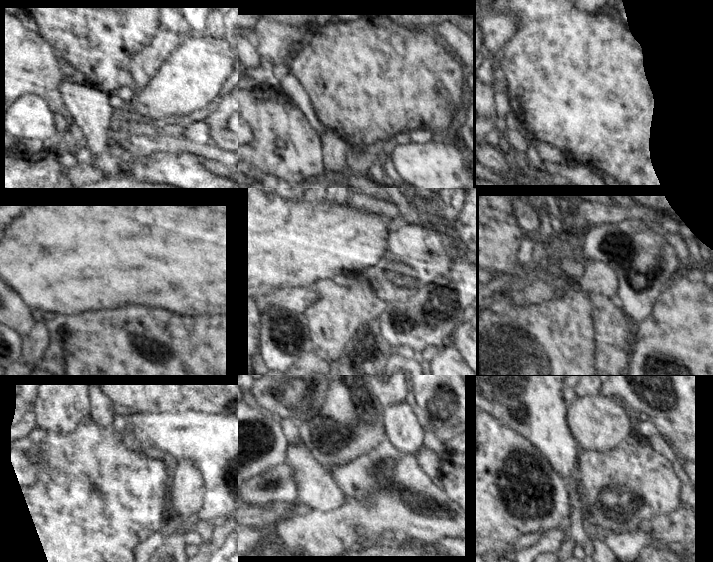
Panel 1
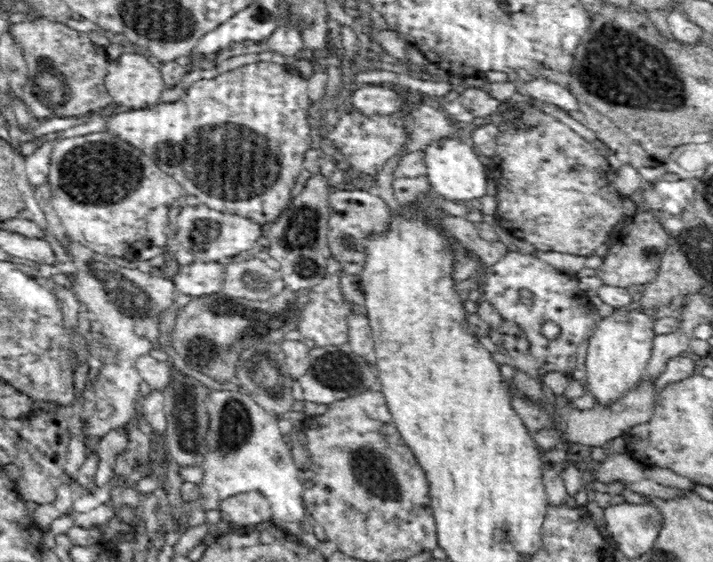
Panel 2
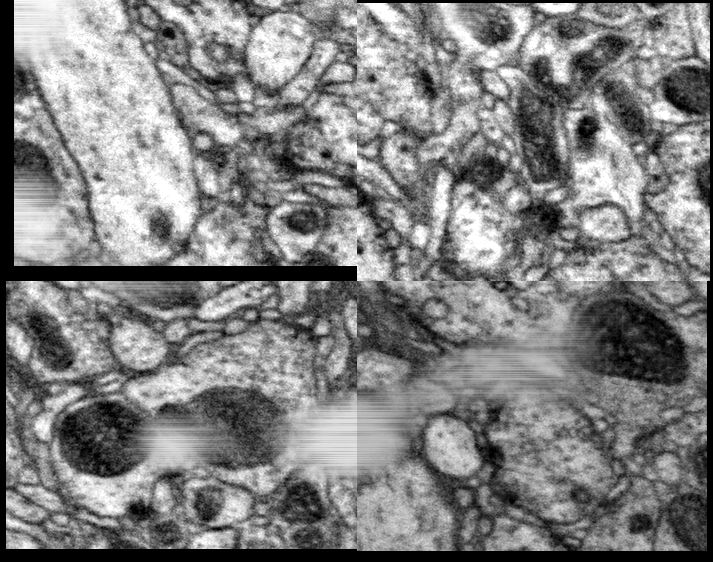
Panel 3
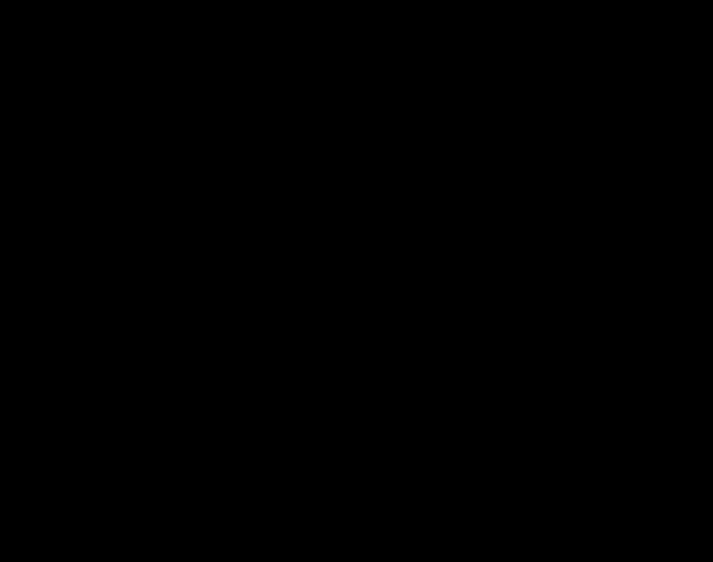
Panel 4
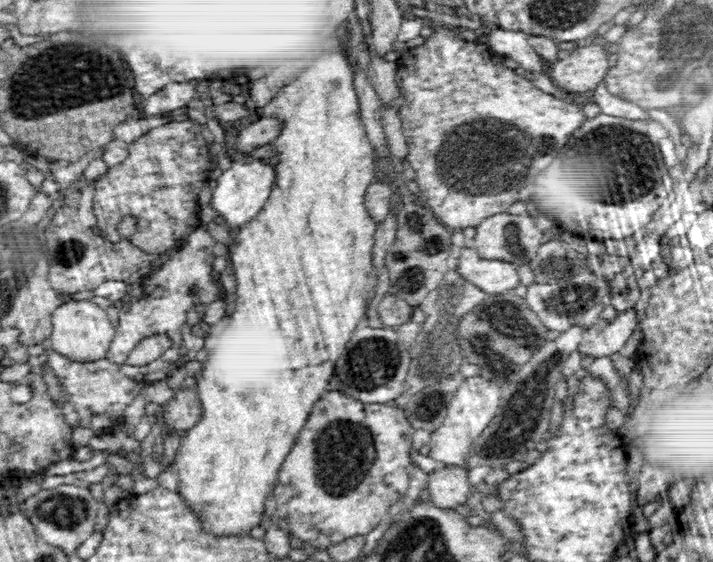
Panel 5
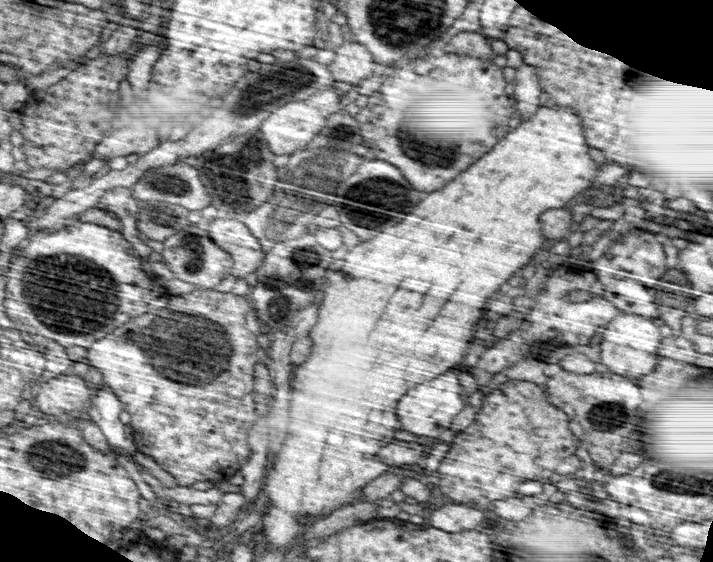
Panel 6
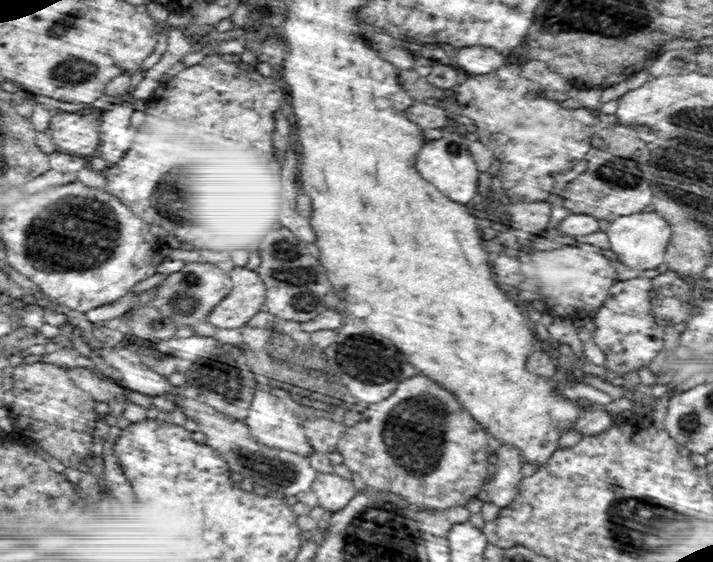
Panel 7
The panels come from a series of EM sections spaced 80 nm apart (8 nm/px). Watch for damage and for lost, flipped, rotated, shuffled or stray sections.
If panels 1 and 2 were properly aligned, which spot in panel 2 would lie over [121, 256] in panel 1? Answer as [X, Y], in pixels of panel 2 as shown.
[474, 475]

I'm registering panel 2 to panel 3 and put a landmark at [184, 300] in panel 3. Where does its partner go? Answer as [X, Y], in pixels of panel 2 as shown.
[178, 32]

